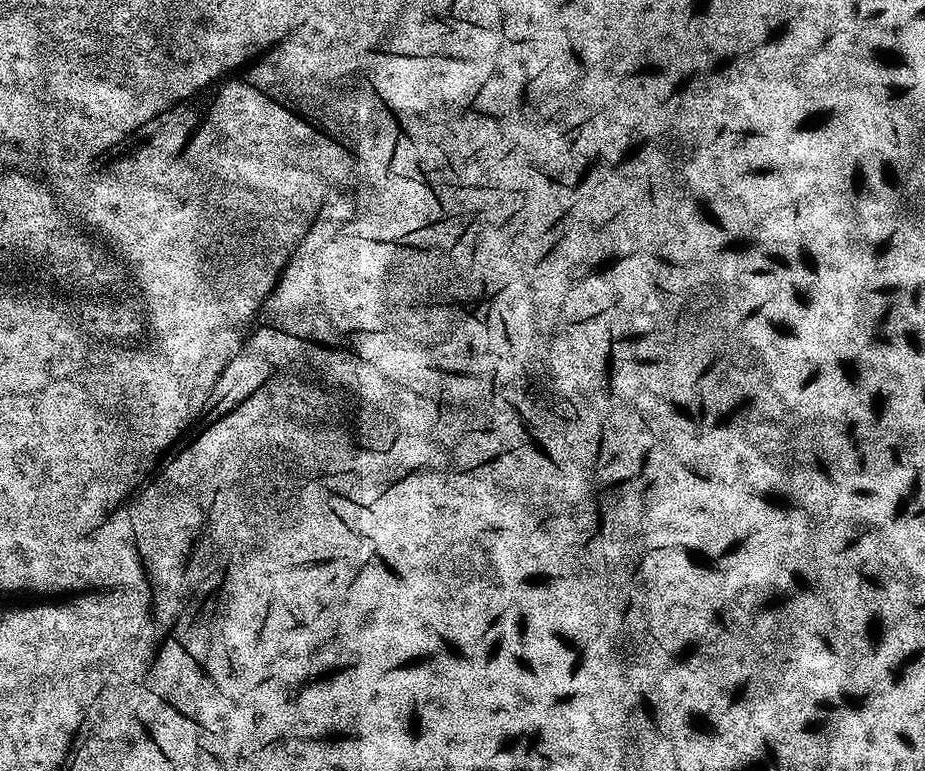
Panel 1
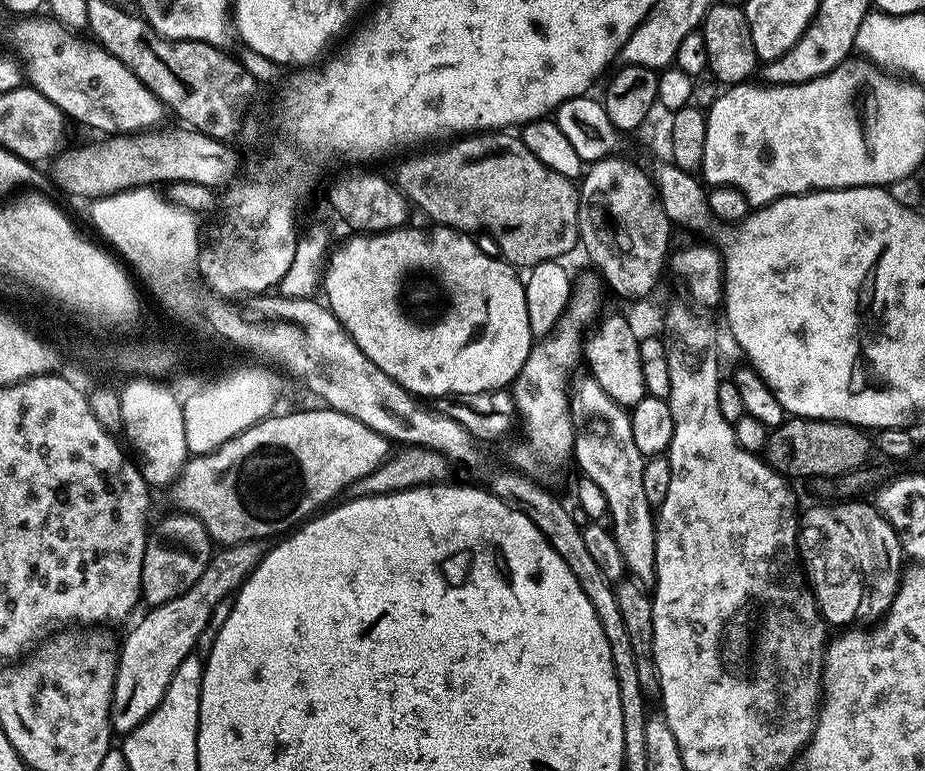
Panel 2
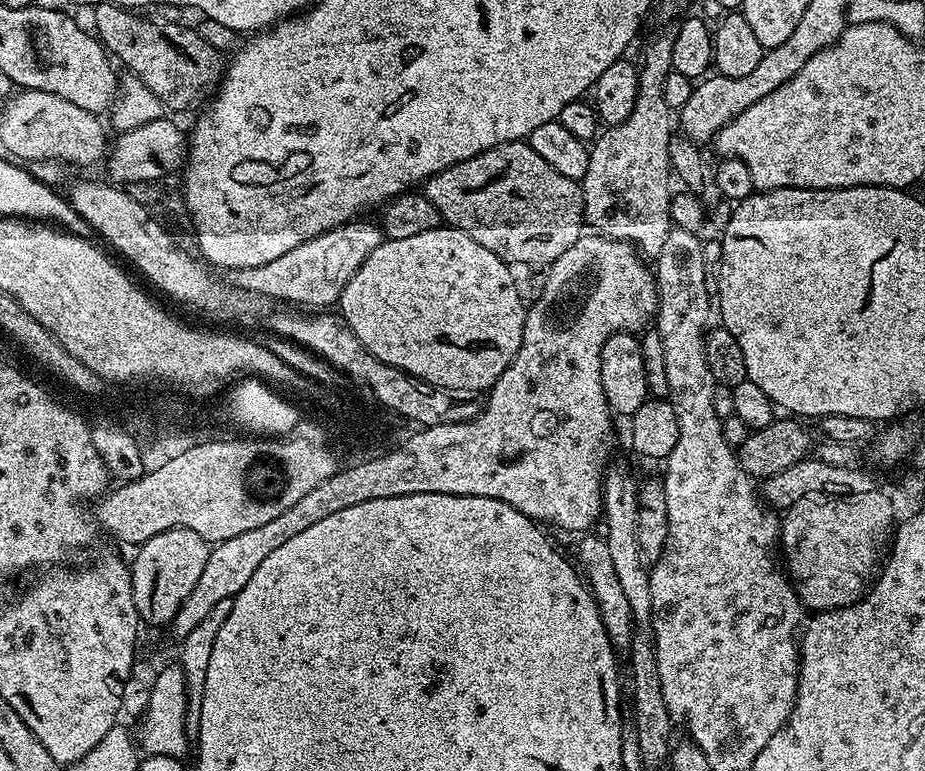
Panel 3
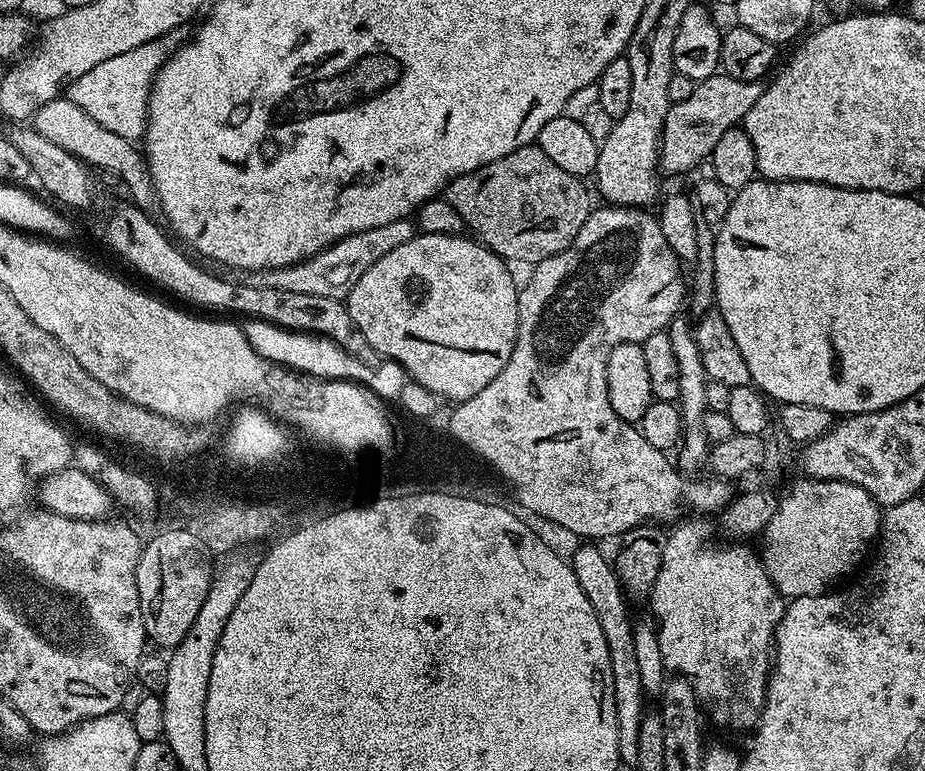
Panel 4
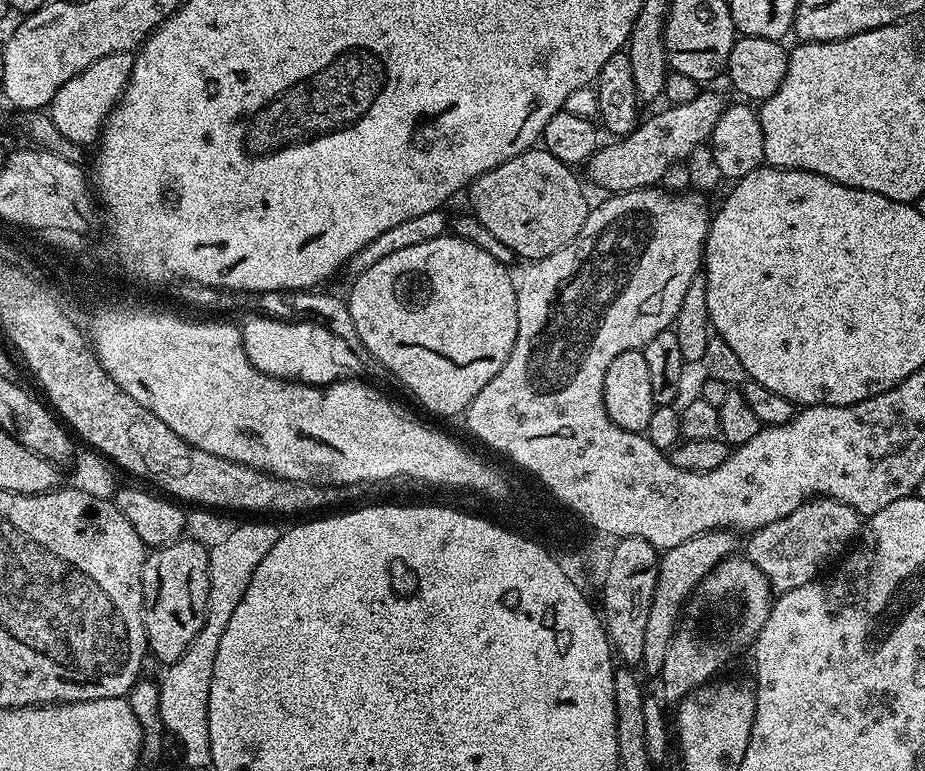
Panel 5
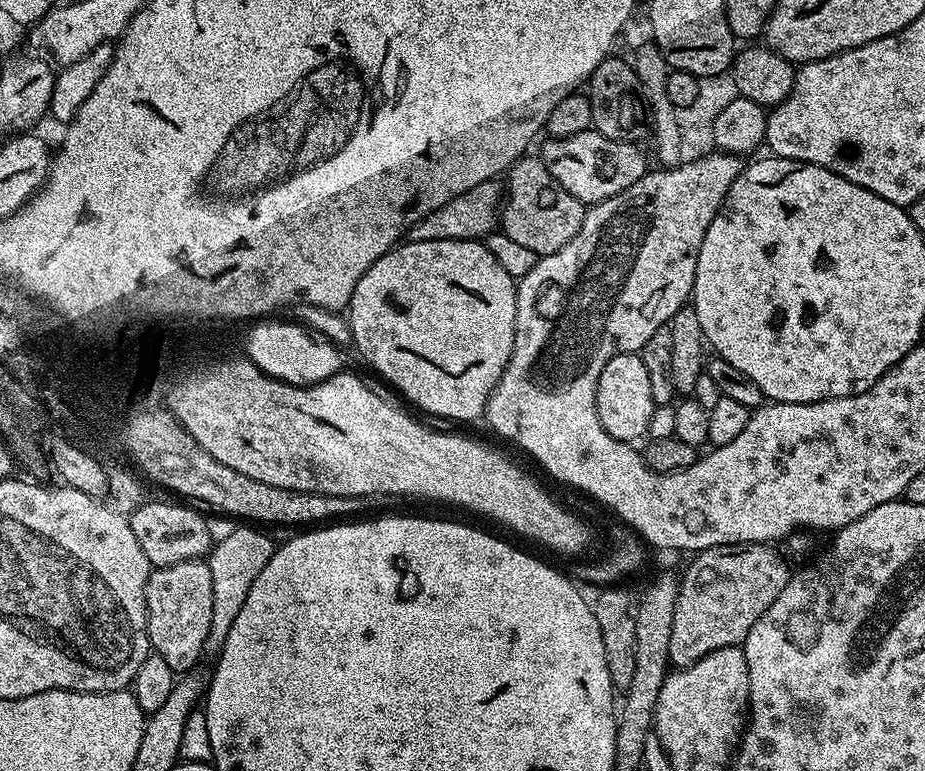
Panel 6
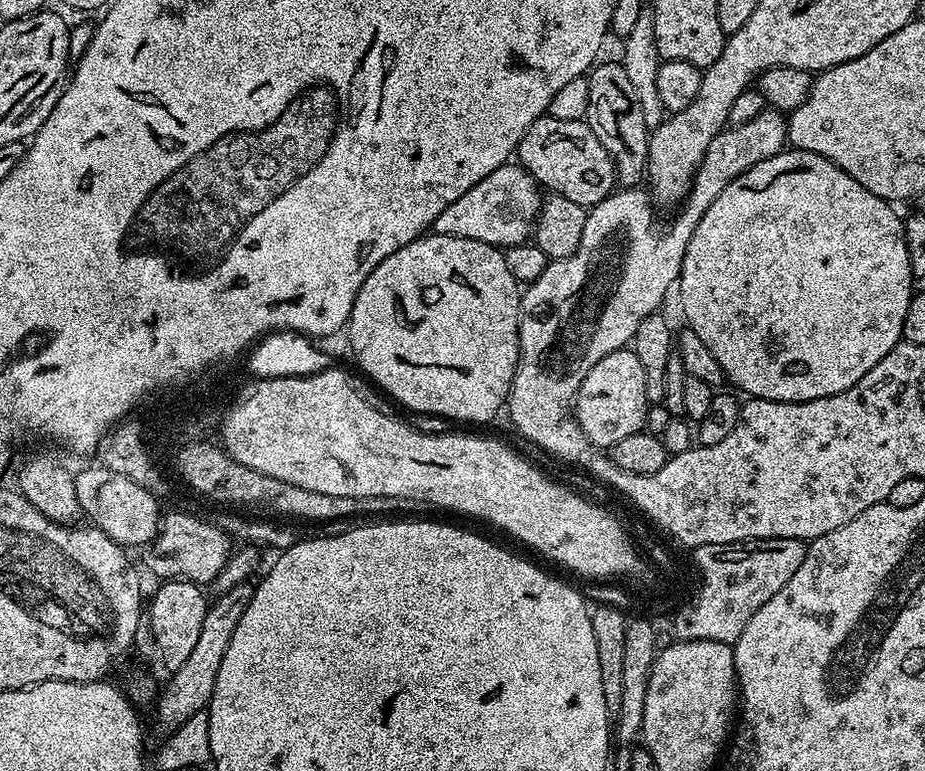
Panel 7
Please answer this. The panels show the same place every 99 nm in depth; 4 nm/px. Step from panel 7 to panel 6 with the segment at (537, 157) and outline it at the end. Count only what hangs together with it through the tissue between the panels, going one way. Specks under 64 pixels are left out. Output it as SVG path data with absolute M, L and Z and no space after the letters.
M589 130L573 136L545 139L544 149L539 149L538 155L562 190L570 190L574 198L578 198L585 206L591 206L602 203L606 198L614 198L614 194L634 186L634 182L638 182L638 178L649 171L650 164L643 150L624 140L627 139Z

